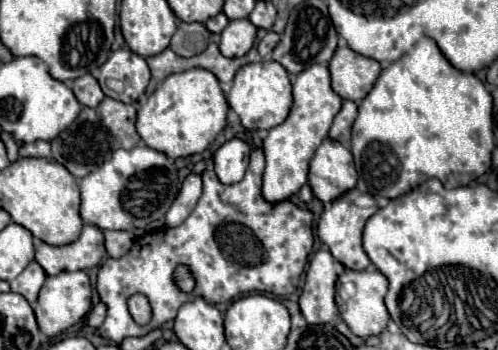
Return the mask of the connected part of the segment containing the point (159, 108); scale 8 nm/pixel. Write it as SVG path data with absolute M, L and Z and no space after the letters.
M191 68L171 74L141 106L137 114L137 132L149 148L165 152L169 158L181 158L205 152L217 134L227 126L229 104L213 72Z

